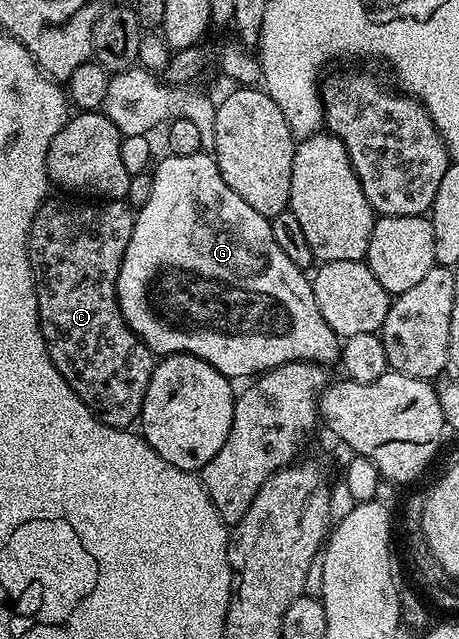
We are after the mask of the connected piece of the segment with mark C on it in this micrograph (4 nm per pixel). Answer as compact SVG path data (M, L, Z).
M71 199L75 201L67 201L64 205L59 201L51 200L44 200L43 206L37 211L37 215L31 224L31 234L27 236L27 254L31 260L31 271L35 274L35 294L37 295L37 307L39 308L39 326L47 344L47 354L53 359L57 371L61 371L65 383L69 383L72 391L90 407L92 413L100 421L104 421L106 425L113 426L114 429L125 429L134 426L134 421L136 424L140 420L145 391L149 387L149 379L153 375L157 364L156 358L153 356L149 346L127 325L127 321L123 318L123 312L119 309L119 300L117 299L117 275L121 271L121 263L125 259L125 251L129 247L129 239L133 235L135 213L131 205L123 199L103 199L98 203L91 203L95 205L86 205L83 202L86 200L83 199Z

